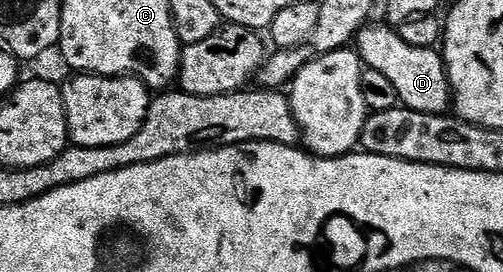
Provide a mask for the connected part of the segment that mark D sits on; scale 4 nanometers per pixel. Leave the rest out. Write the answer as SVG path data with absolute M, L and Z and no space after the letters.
M369 25L361 29L360 34L356 36L354 47L360 53L360 62L365 68L386 75L387 80L396 88L397 97L403 106L418 113L445 114L452 101L452 87L448 83L443 54L430 47L406 45L395 26L383 26Z

